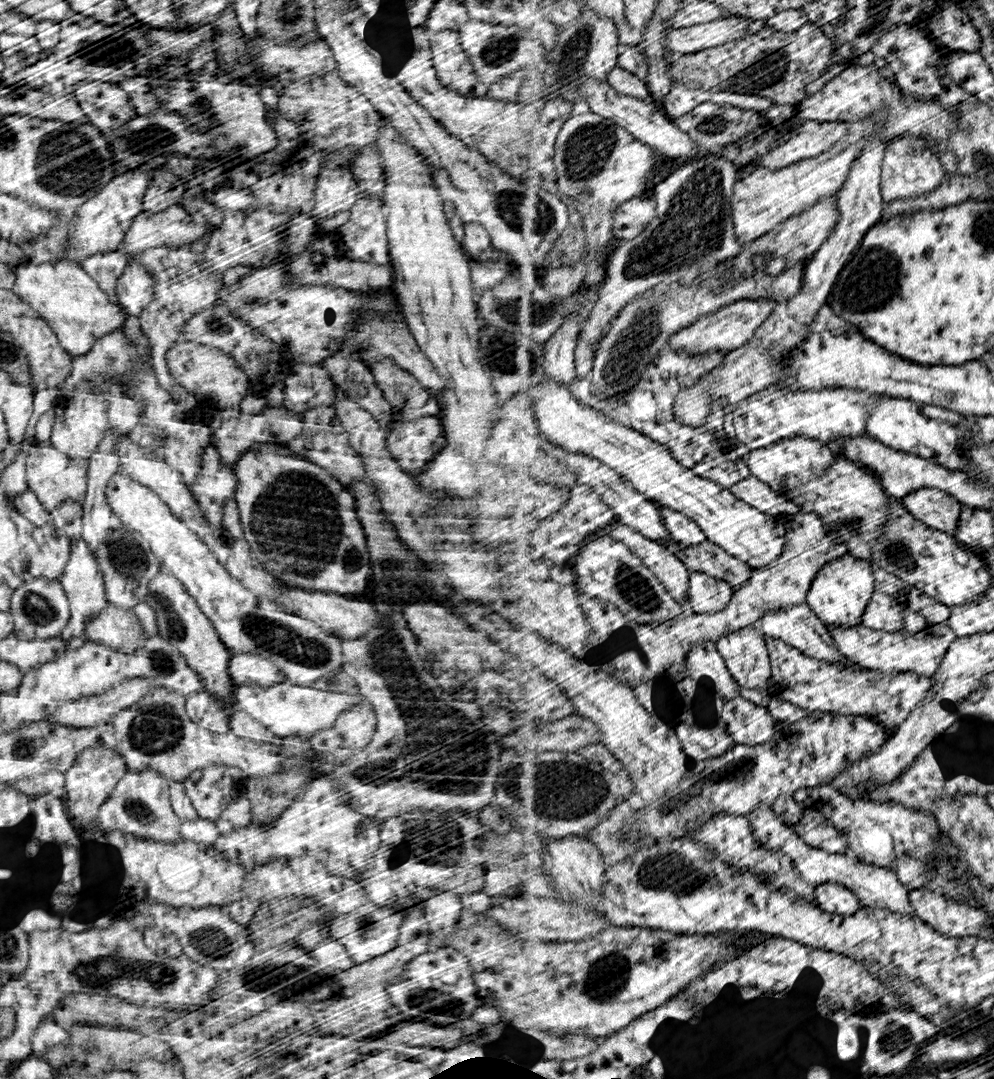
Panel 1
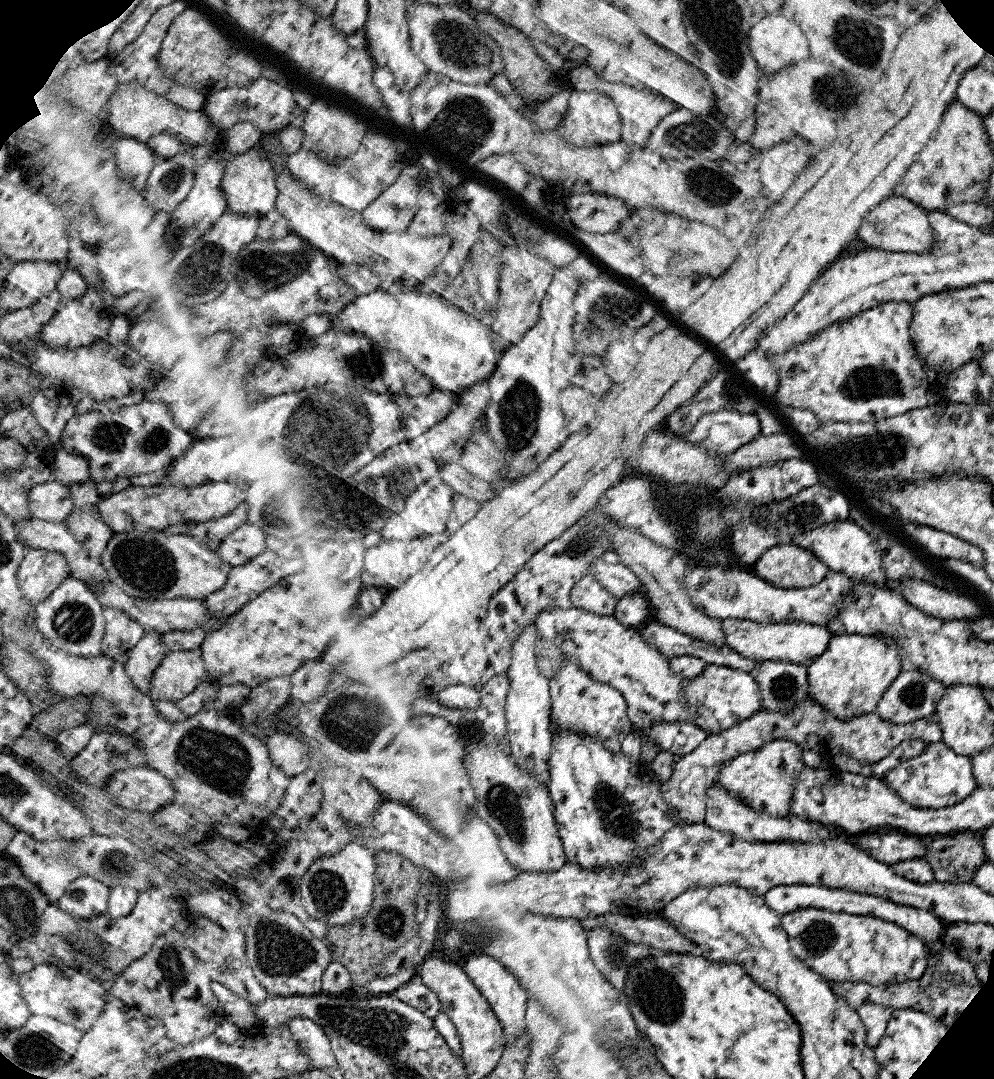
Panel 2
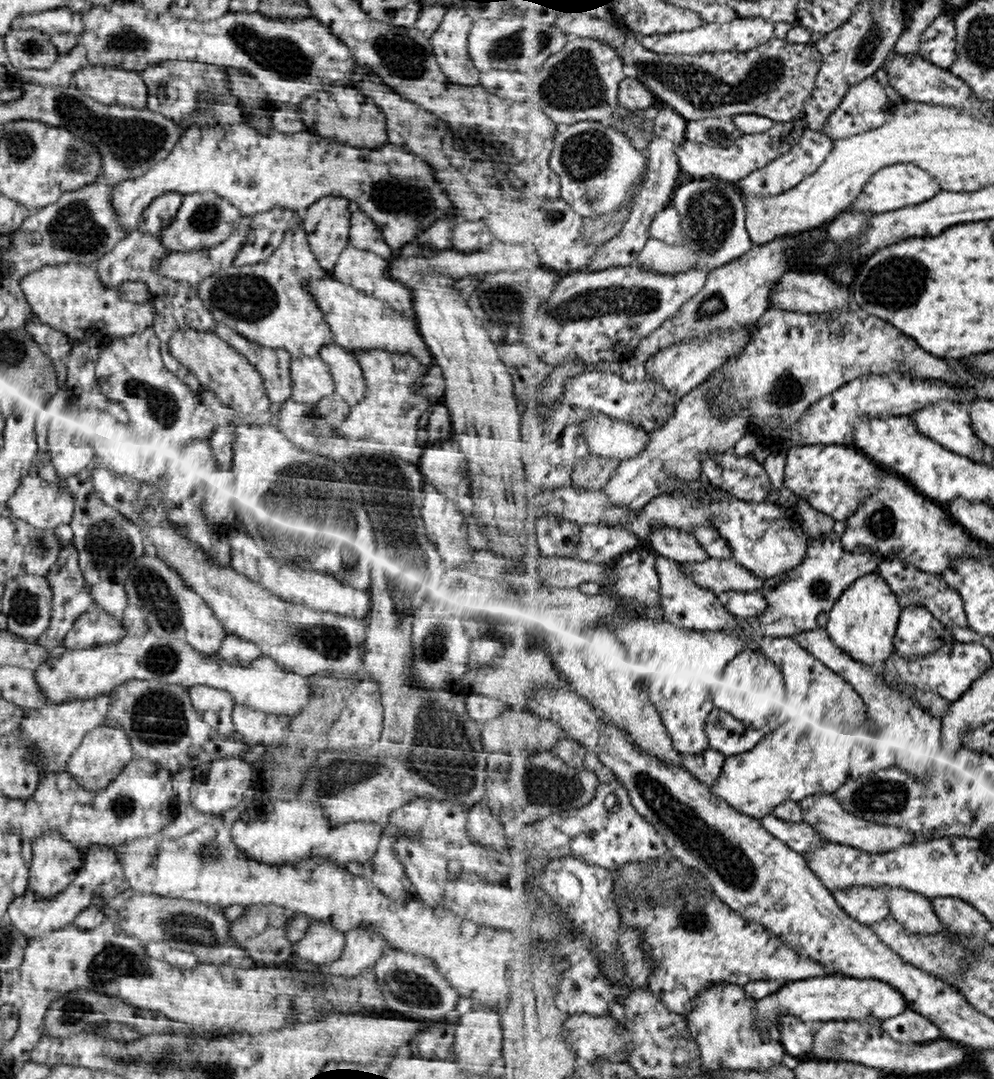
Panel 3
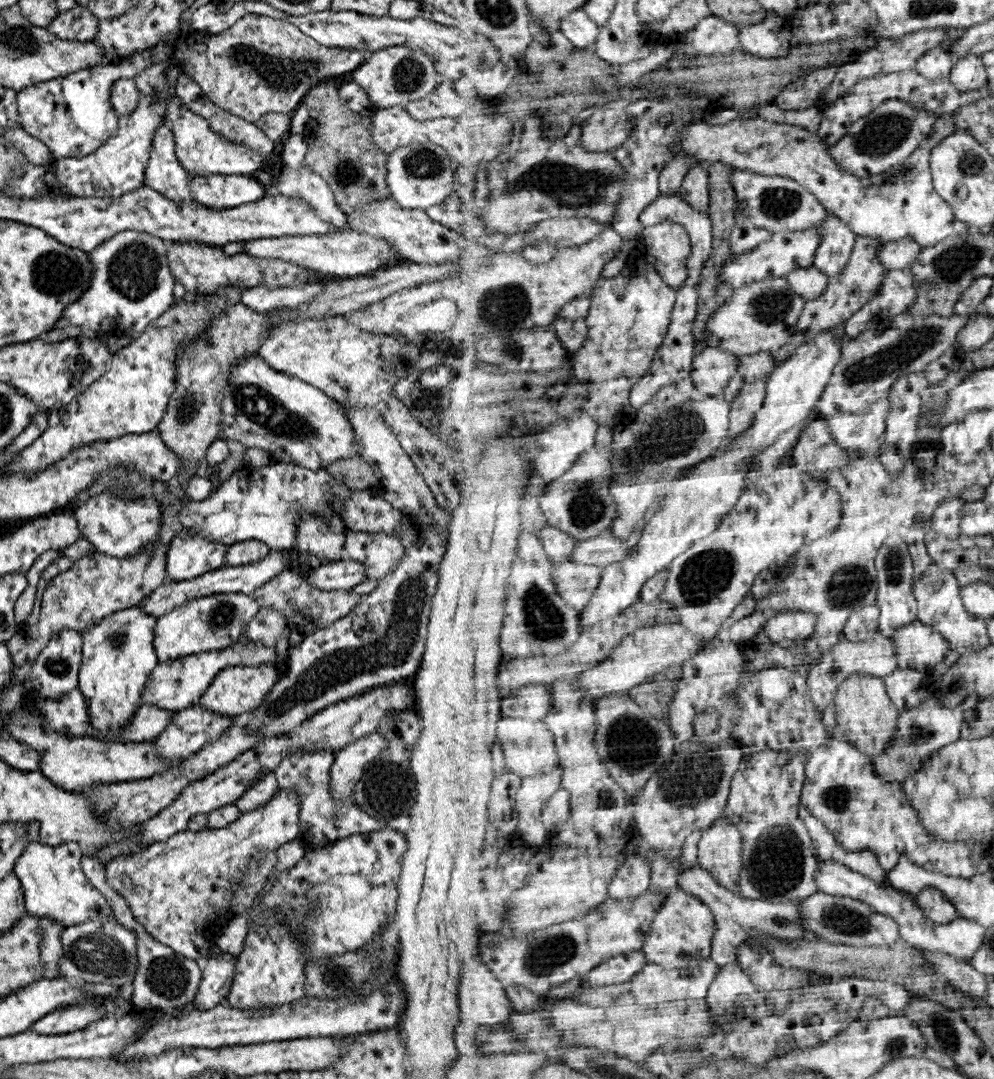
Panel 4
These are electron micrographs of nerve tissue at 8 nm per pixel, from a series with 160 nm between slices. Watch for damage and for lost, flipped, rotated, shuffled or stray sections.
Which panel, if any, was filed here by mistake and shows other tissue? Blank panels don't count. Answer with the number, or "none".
none

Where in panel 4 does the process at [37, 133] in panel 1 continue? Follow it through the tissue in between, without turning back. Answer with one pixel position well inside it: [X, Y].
[966, 174]

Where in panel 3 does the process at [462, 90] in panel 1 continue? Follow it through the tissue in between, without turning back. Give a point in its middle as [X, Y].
[447, 45]

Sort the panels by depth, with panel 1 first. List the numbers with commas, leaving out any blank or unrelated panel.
1, 3, 2, 4

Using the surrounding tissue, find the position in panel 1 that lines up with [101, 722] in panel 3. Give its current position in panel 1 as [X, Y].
[107, 721]

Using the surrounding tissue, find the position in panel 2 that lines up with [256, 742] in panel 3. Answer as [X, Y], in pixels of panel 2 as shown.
[452, 208]

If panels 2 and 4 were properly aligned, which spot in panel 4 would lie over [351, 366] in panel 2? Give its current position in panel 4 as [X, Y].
[713, 571]

